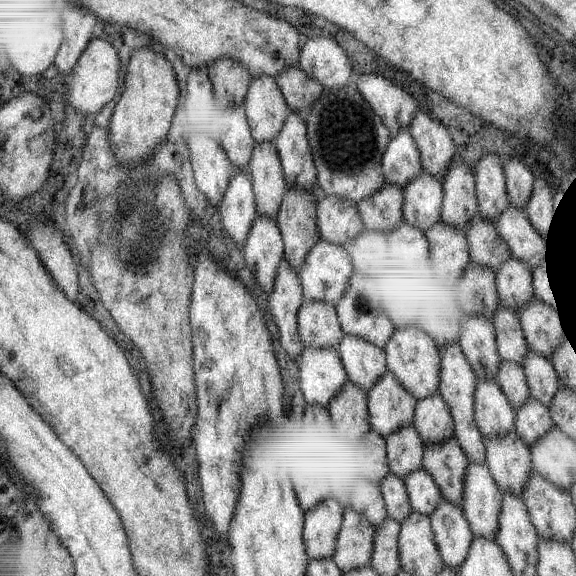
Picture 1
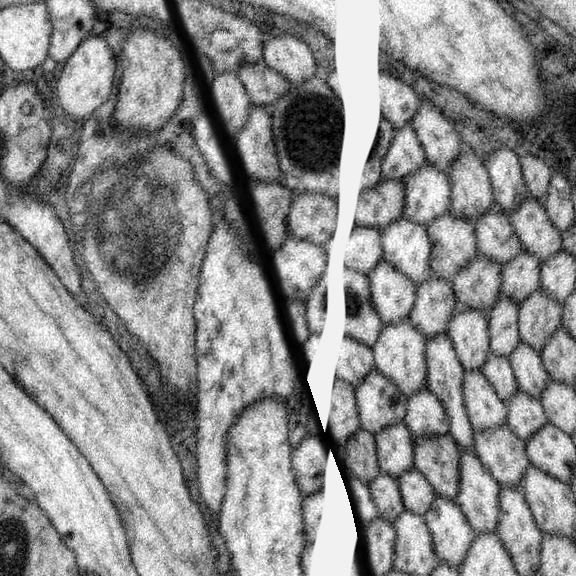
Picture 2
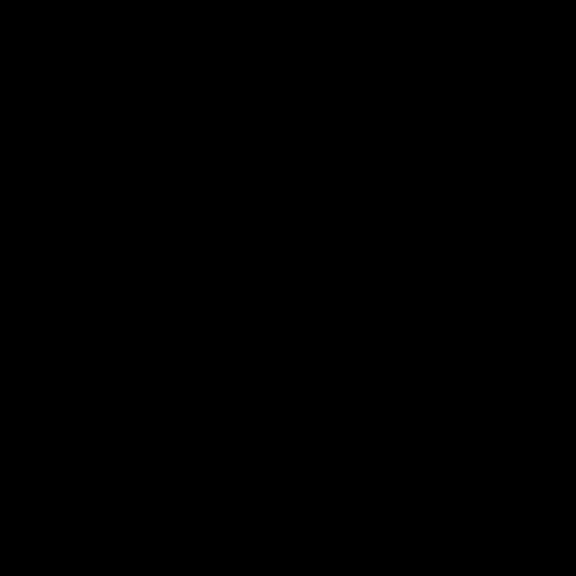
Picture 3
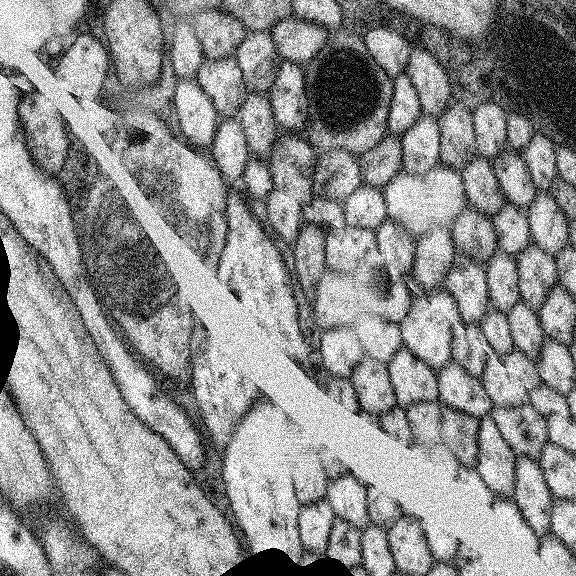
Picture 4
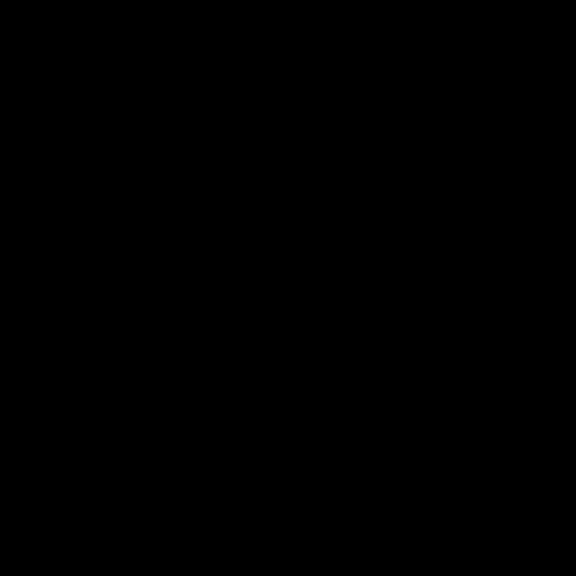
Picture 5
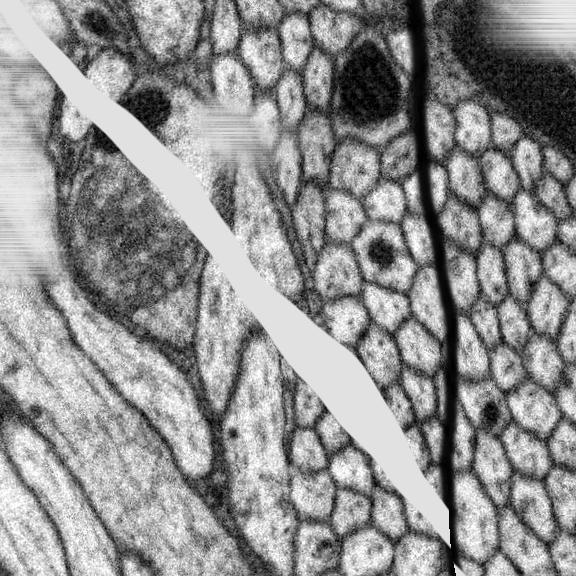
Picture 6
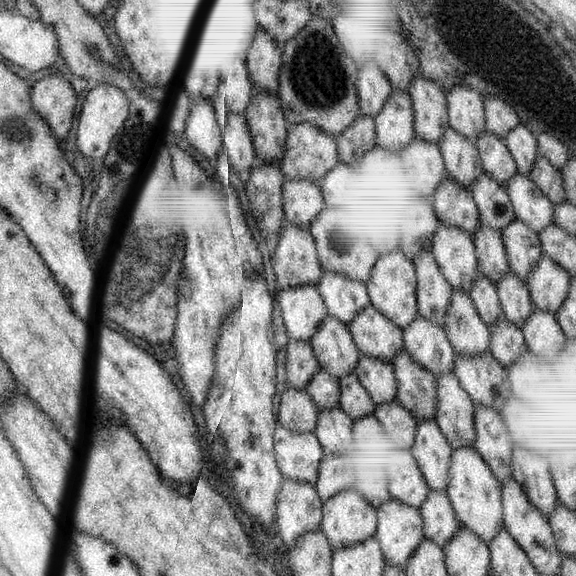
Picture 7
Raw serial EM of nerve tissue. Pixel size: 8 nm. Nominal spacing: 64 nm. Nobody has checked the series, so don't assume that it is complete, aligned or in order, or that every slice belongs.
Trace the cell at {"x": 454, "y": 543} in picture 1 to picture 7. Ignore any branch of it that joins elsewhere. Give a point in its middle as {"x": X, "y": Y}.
{"x": 431, "y": 451}

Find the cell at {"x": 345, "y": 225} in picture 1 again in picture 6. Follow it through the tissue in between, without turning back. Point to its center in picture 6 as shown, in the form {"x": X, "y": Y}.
{"x": 353, "y": 168}

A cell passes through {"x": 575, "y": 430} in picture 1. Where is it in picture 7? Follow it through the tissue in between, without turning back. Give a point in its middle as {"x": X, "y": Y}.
{"x": 543, "y": 334}

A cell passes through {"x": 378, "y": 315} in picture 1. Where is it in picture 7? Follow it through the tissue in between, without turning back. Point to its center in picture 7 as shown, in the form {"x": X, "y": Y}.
{"x": 342, "y": 246}

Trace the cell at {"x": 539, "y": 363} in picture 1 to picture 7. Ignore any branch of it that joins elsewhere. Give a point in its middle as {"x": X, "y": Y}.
{"x": 515, "y": 300}

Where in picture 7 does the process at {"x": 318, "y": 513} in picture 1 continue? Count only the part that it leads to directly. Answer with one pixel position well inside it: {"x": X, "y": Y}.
{"x": 299, "y": 456}

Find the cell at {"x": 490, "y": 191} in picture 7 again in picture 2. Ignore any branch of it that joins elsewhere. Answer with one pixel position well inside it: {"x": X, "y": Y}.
{"x": 520, "y": 278}

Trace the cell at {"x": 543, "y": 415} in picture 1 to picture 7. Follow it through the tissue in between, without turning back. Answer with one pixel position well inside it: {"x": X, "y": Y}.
{"x": 507, "y": 343}

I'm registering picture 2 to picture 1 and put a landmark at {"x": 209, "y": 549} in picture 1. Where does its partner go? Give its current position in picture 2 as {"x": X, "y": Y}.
{"x": 201, "y": 544}

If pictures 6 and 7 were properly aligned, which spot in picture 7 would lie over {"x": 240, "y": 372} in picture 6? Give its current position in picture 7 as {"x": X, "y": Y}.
{"x": 224, "y": 375}

